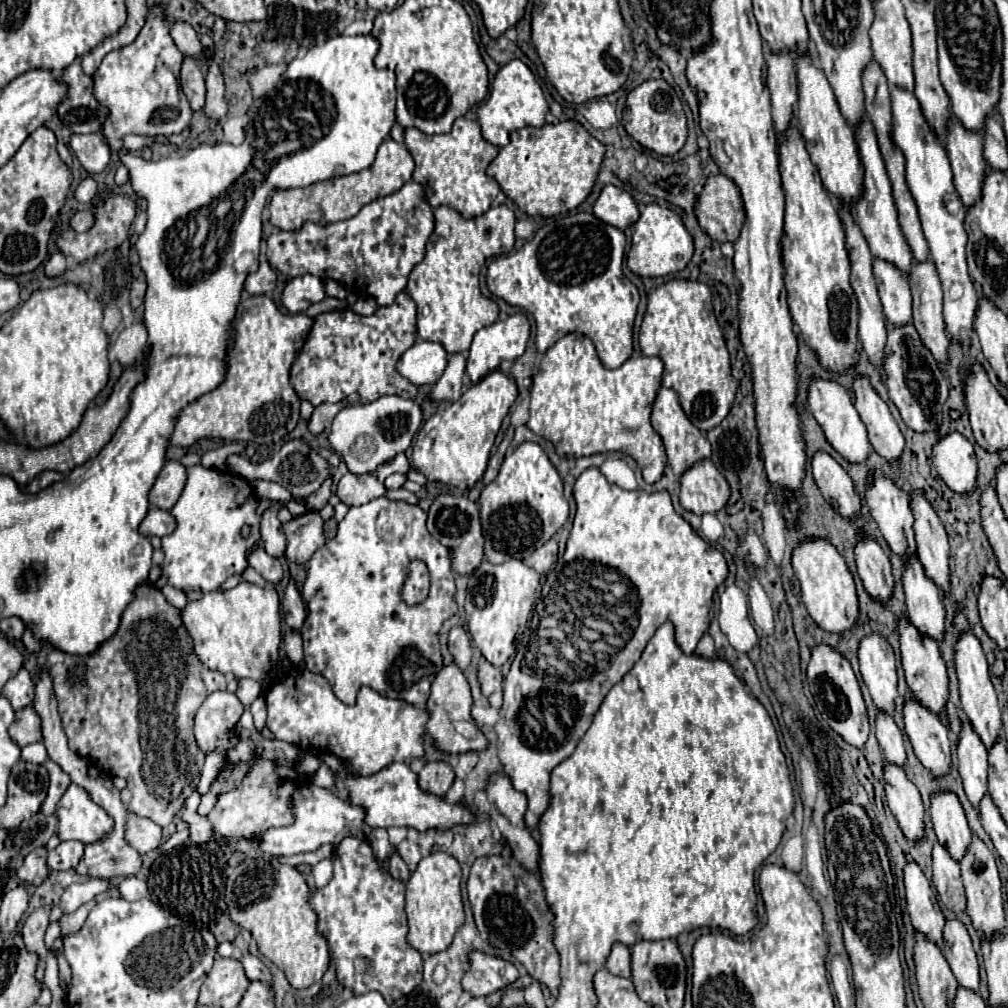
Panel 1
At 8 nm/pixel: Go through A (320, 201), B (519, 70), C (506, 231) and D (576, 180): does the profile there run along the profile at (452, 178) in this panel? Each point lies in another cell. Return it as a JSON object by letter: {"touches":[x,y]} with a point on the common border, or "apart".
{"A":{"touches":[411,157]},"B":{"touches":[484,137]},"C":{"touches":[461,214]},"D":{"touches":[491,176]}}

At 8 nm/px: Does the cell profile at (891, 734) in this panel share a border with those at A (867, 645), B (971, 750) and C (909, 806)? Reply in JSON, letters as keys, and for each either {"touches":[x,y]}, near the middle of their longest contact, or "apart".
{"A":{"touches":[885,713]},"B":"apart","C":{"touches":[893,764]}}

